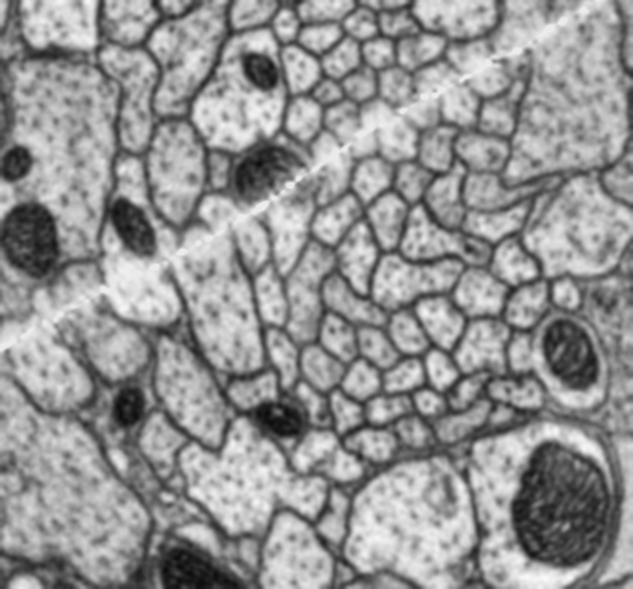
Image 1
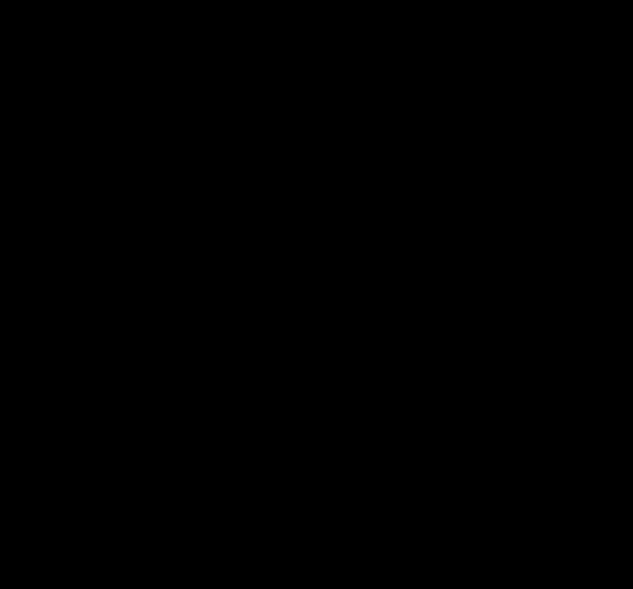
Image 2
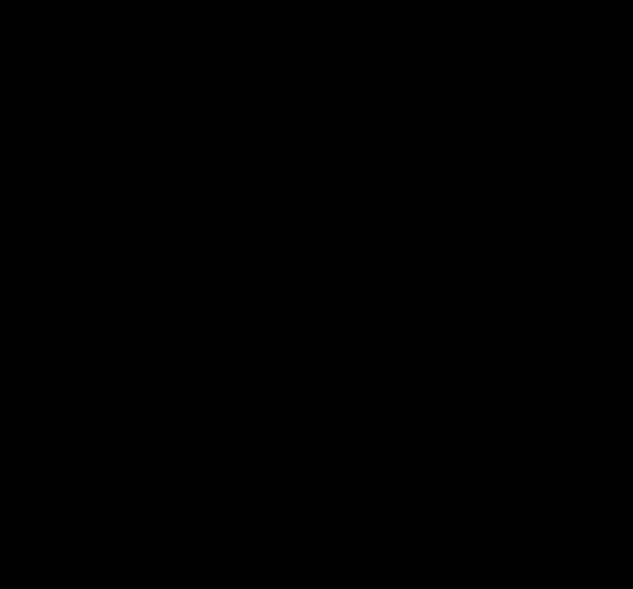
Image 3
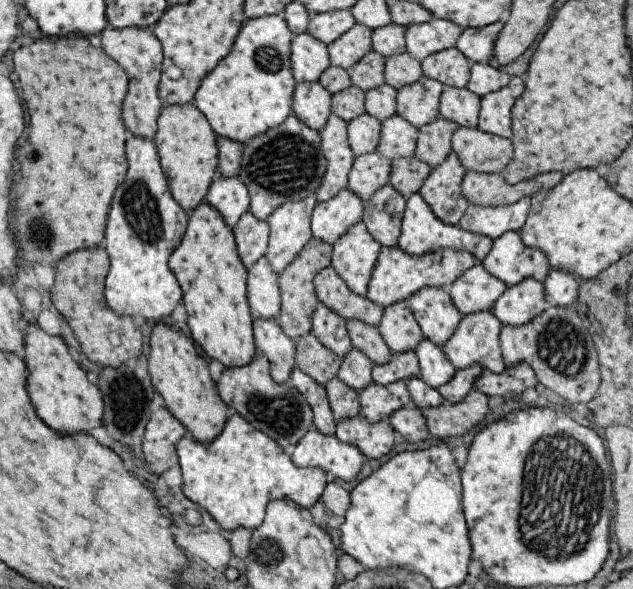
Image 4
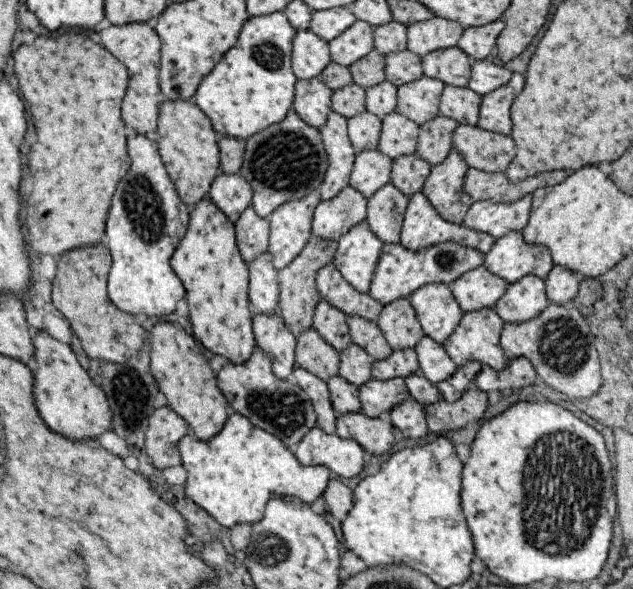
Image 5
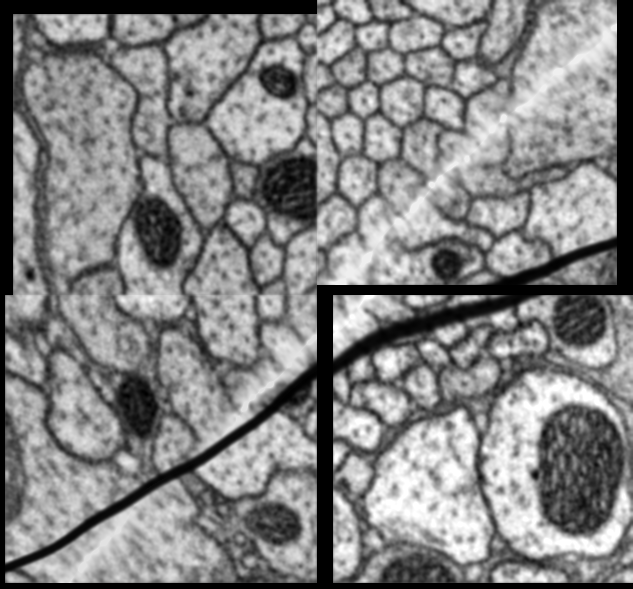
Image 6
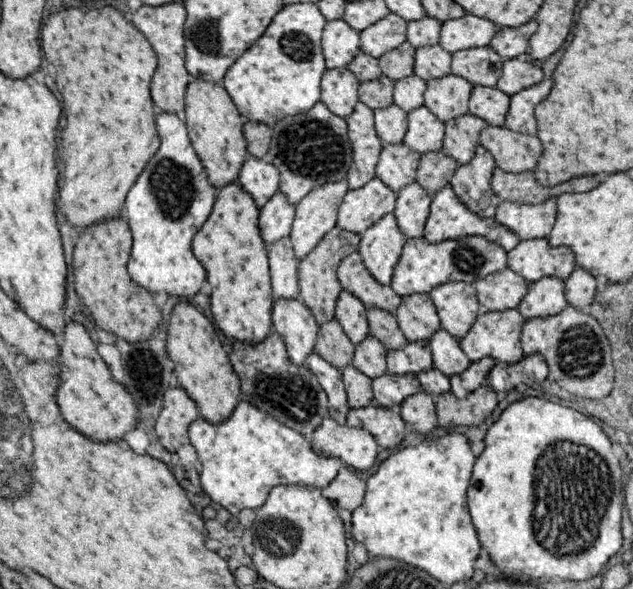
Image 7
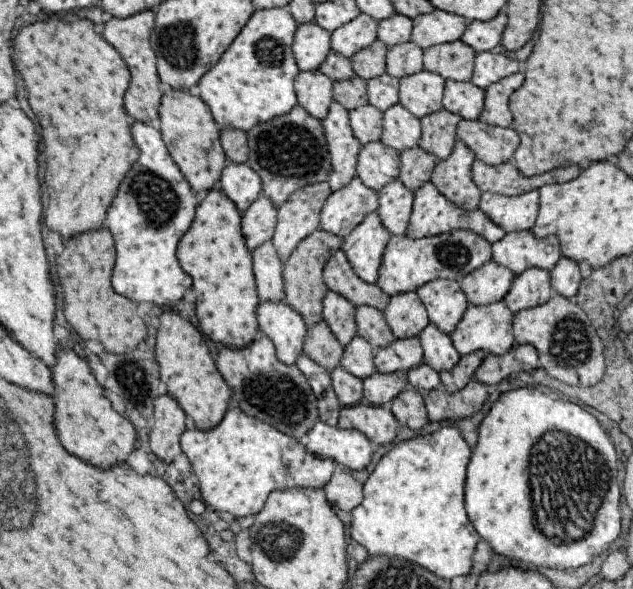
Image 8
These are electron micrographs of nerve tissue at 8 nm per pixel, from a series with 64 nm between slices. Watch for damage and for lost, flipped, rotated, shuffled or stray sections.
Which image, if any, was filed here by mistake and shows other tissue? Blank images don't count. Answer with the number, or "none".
none

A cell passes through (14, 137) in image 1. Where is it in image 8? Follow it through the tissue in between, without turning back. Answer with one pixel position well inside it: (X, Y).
(75, 83)

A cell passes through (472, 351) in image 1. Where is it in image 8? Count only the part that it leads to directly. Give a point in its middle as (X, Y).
(489, 329)

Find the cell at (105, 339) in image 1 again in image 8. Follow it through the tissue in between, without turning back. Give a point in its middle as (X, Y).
(90, 306)

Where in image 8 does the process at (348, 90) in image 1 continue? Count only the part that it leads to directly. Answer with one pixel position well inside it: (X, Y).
(368, 63)

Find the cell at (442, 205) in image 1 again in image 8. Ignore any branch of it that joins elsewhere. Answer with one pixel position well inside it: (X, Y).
(452, 177)

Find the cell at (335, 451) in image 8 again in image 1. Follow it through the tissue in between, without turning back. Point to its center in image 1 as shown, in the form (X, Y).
(320, 452)

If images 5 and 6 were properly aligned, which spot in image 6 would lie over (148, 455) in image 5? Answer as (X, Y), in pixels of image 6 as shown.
(154, 468)

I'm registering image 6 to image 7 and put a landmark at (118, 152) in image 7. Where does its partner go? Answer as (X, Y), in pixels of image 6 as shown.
(105, 193)

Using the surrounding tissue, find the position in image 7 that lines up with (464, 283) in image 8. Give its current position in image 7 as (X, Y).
(480, 286)

